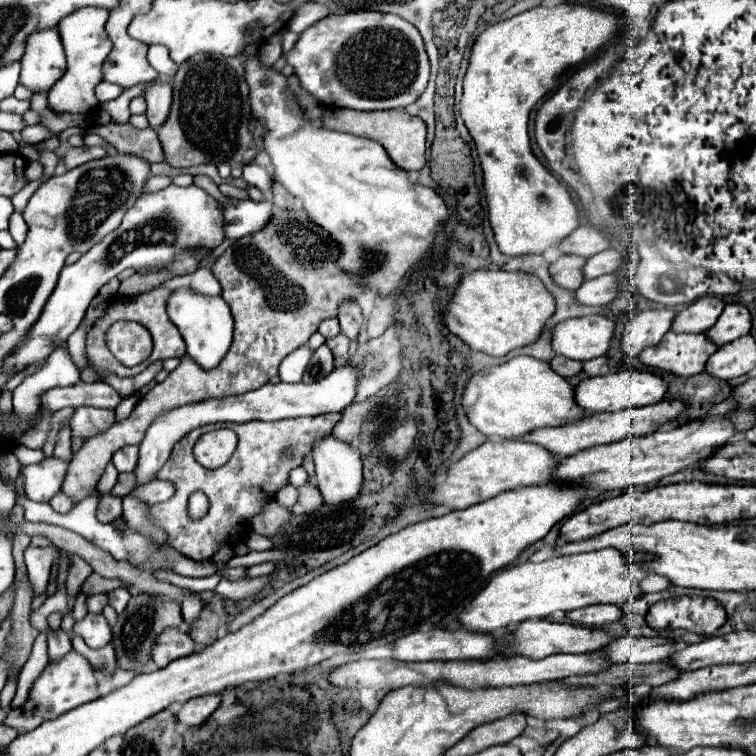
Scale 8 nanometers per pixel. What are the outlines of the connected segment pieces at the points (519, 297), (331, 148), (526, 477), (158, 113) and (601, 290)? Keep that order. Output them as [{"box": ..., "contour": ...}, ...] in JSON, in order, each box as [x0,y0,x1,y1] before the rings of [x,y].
[{"box":[444,268,554,356],"contour":[[[480,268],[462,276],[448,308],[444,310],[444,324],[472,350],[490,356],[506,356],[510,350],[532,344],[540,336],[554,306],[552,294],[546,292],[536,276]]]},{"box":[246,56,448,294],"contour":[[[258,56],[246,62],[246,82],[250,86],[252,114],[268,128],[262,148],[270,156],[274,180],[278,180],[292,196],[302,198],[310,220],[326,228],[336,238],[342,248],[342,256],[338,260],[340,268],[346,272],[358,272],[366,288],[374,288],[380,294],[390,294],[414,266],[428,258],[436,234],[442,232],[442,226],[448,220],[444,200],[432,188],[408,182],[406,172],[392,164],[376,140],[316,128],[316,124],[306,120],[304,112],[294,102],[292,92],[286,86],[286,76],[262,66]]]},{"box":[424,440,558,510],"contour":[[[488,440],[482,446],[468,452],[466,456],[462,456],[458,462],[454,462],[446,472],[444,484],[436,484],[432,492],[424,498],[424,502],[436,506],[438,504],[448,506],[450,510],[462,510],[472,504],[484,502],[492,496],[498,496],[500,492],[506,490],[548,482],[552,478],[556,462],[558,458],[538,444],[520,442],[520,440],[500,440],[500,442]]]},{"box":[144,82,172,130],"contour":[[[168,82],[166,84],[154,84],[146,90],[144,98],[148,104],[148,110],[146,110],[148,122],[154,130],[158,130],[160,124],[164,124],[164,120],[168,118],[168,112],[172,106],[172,86]]]},{"box":[574,274,618,306],"contour":[[[606,274],[594,280],[584,280],[582,286],[574,292],[576,300],[584,306],[606,306],[618,294],[618,276]]]}]

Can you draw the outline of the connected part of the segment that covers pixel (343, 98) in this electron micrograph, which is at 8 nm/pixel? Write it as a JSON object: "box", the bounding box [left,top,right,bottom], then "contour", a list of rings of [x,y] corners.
{"box":[286,10,430,110],"contour":[[[370,10],[332,14],[324,20],[318,20],[300,34],[296,46],[286,54],[286,62],[294,68],[302,88],[316,96],[320,104],[352,110],[406,108],[418,100],[430,78],[430,62],[420,32],[400,16]]]}

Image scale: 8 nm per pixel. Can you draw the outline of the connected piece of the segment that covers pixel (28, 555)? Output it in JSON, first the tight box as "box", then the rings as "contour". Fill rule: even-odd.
{"box":[24,545,60,596],"contour":[[[54,545],[47,547],[28,546],[24,551],[24,562],[28,568],[28,578],[34,586],[34,596],[46,590],[54,560],[60,558],[60,550]]]}

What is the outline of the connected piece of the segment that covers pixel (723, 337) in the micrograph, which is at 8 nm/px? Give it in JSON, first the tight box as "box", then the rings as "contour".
{"box":[704,304,752,346],"contour":[[[726,304],[718,322],[704,334],[708,336],[708,340],[712,340],[712,344],[722,346],[740,336],[746,336],[750,328],[752,328],[752,318],[748,308],[742,304]]]}

